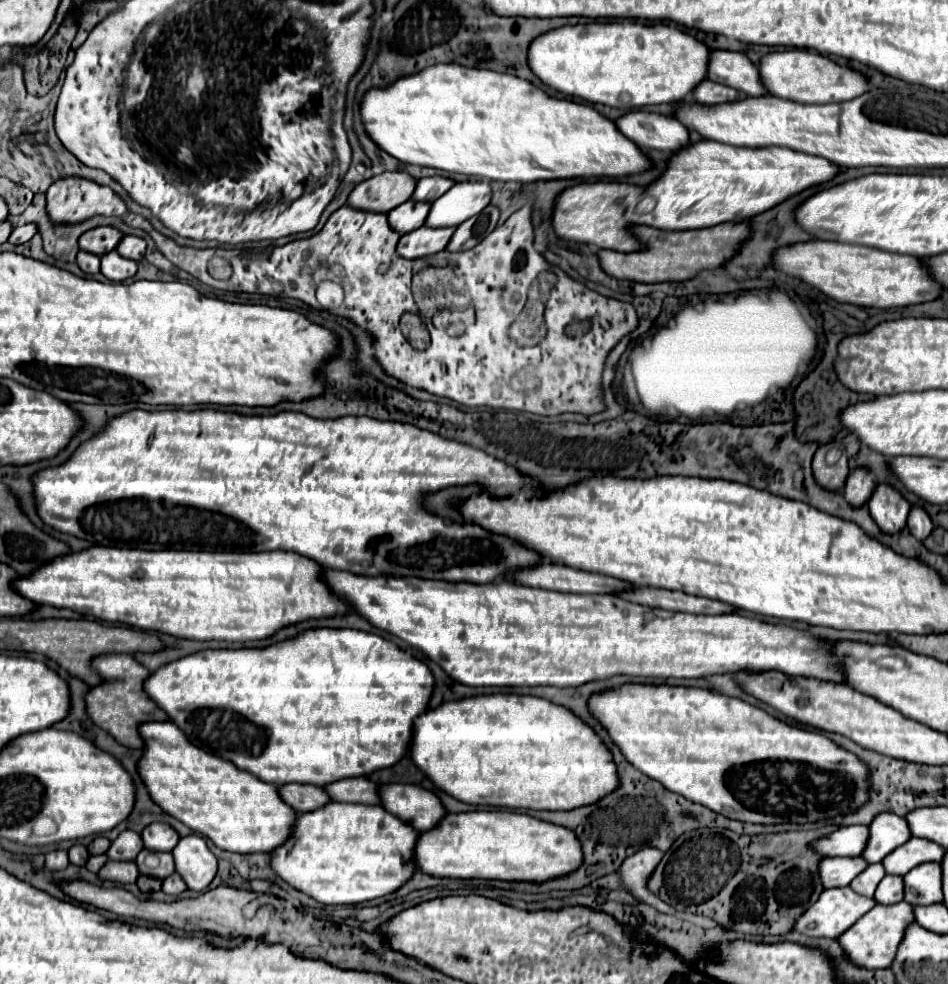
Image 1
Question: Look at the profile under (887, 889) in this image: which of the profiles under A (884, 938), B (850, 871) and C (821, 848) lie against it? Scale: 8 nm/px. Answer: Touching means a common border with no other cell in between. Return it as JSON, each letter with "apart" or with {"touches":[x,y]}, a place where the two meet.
{"A":{"touches":[889,904]},"B":"apart","C":"apart"}

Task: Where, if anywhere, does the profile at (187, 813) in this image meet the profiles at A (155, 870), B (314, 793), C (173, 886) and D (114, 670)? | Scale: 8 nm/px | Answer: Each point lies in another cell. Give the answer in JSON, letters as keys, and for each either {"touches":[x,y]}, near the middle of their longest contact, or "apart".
{"A":"apart","B":{"touches":[285,801]},"C":"apart","D":{"touches":[146,722]}}

